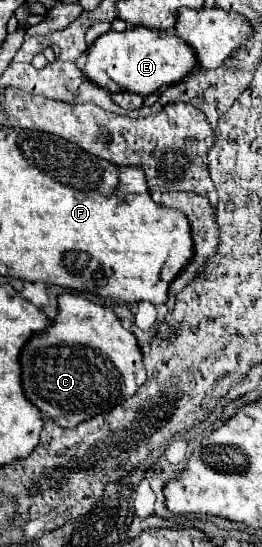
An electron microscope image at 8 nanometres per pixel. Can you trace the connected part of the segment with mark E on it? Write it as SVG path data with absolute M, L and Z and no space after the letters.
M145 27L125 29L121 33L107 31L93 45L89 45L85 57L85 77L89 77L93 85L101 85L111 93L129 89L143 97L155 91L163 91L169 85L181 81L195 67L193 49L189 49L189 45L183 45L179 37L173 37L169 31L155 31Z

